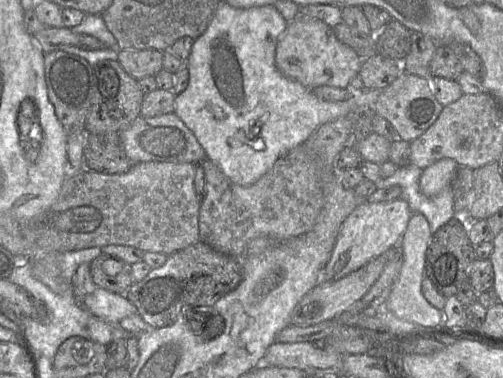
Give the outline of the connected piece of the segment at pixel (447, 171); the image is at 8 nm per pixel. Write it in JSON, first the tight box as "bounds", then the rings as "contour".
{"bounds":[419,158,459,196],"contour":[[[443,158],[422,171],[419,180],[421,192],[426,196],[435,196],[450,186],[459,165],[450,158]]]}

